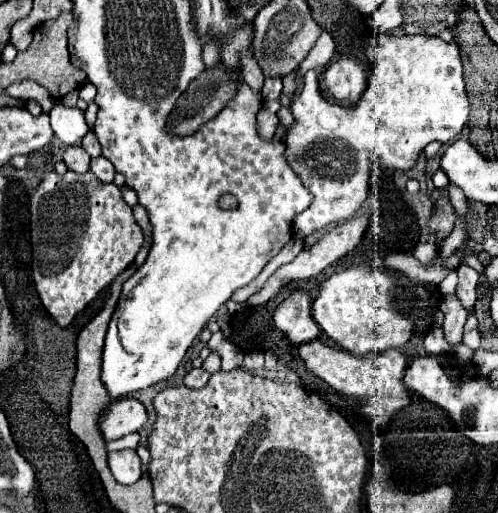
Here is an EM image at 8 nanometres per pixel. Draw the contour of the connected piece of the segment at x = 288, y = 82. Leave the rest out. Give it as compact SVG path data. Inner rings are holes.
M298 71L291 72L289 75L283 78L283 90L282 90L282 95L280 95L280 101L282 106L287 107L291 103L291 99L293 96L294 91L296 90L297 87L297 76L298 76Z

